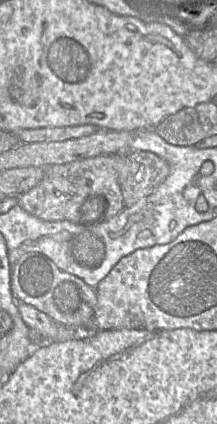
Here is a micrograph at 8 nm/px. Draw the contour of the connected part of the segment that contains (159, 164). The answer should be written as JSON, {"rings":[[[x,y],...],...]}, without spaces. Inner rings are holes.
{"rings":[[[130,151],[119,171],[124,206],[149,196],[170,174],[166,160],[150,151]]]}

